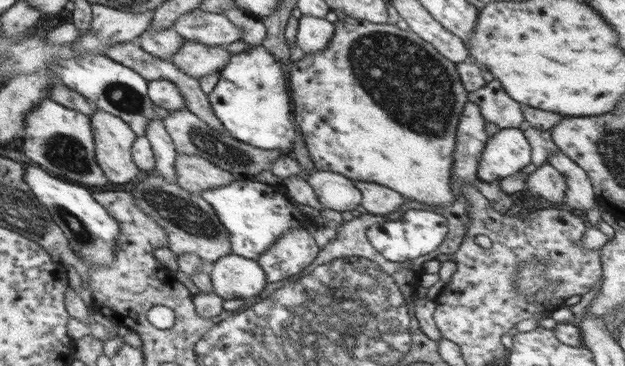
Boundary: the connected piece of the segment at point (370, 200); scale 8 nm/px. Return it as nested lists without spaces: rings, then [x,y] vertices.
[[[355,181],[354,185],[362,192],[360,210],[373,215],[385,216],[398,210],[406,201],[403,195],[391,188],[365,181]]]

